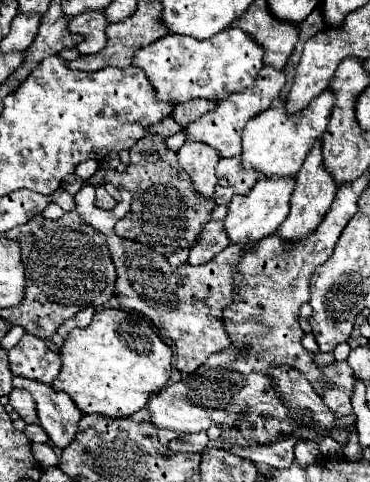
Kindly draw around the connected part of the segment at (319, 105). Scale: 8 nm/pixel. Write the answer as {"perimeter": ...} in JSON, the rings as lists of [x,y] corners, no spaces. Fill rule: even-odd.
{"perimeter":[[[325,89],[303,111],[287,113],[285,103],[281,103],[279,107],[269,107],[269,109],[261,111],[257,117],[253,117],[245,125],[245,131],[243,131],[243,153],[241,153],[243,167],[247,167],[247,169],[255,167],[261,177],[297,175],[297,171],[301,169],[315,139],[323,137],[333,103],[335,103],[333,91]]]}

